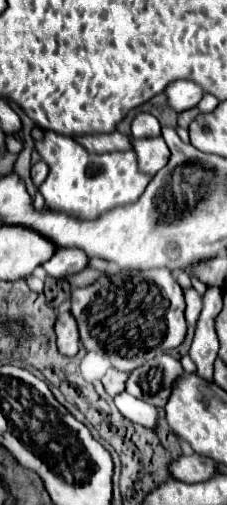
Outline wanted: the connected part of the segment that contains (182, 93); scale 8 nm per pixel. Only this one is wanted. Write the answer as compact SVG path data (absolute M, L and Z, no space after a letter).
M173 82L171 86L167 86L165 94L169 98L169 104L177 112L185 112L189 108L195 108L205 92L201 90L201 86L195 86L195 82Z

